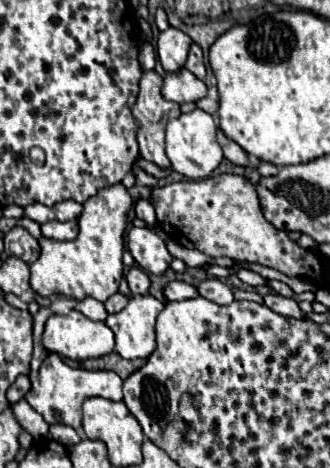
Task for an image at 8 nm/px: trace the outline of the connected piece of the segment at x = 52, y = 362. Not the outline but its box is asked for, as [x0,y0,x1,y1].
[26,354,122,428]

